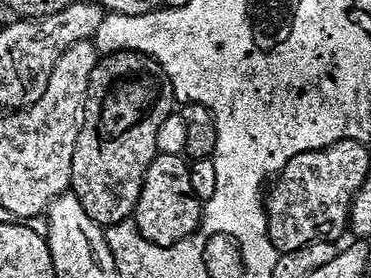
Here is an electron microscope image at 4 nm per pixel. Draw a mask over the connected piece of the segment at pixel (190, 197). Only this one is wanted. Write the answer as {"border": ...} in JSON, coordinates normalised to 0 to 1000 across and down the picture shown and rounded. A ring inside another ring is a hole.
{"border":[[[420,550],[396,601],[396,629],[385,629],[385,673],[353,791],[369,806],[385,860],[442,888],[534,835],[544,748],[547,727],[531,712],[526,687],[515,687],[509,579],[482,550]]]}

